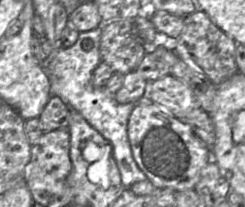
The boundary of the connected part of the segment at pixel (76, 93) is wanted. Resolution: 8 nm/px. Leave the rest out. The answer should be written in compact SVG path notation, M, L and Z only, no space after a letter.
M102 21L97 28L80 32L74 45L52 51L43 67L50 77L51 94L60 97L69 107L77 110L89 125L110 142L122 184L125 189L129 189L134 183L147 179L133 158L128 139L128 120L136 103L121 104L114 95L92 83L93 71L102 61L99 47L104 23L106 22Z

